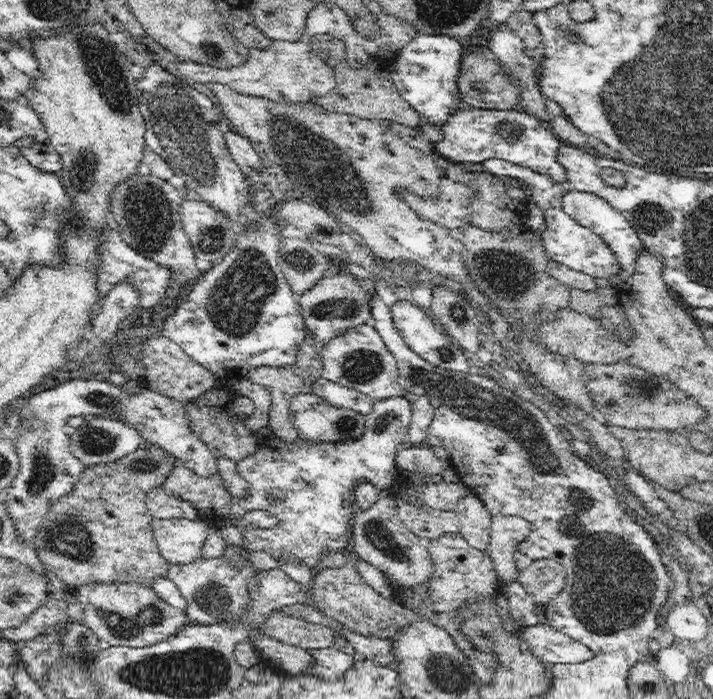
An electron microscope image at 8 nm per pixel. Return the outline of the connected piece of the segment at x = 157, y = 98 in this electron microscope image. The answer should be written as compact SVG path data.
M150 62L140 80L135 80L134 86L138 98L137 106L145 120L145 144L160 155L175 170L175 174L185 180L186 187L196 190L202 200L233 214L246 206L253 207L246 179L240 167L231 160L226 148L221 125L223 118L217 102L206 93L198 91L196 86L190 86L184 78L176 77L166 68L162 68L158 62Z

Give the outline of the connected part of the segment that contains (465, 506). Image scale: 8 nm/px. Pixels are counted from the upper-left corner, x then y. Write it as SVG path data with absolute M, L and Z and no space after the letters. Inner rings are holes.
M466 494L458 499L455 513L460 519L459 532L472 548L484 551L490 534L491 514L484 503L474 494Z

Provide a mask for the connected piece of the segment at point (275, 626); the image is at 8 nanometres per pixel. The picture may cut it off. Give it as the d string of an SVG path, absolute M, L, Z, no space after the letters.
M274 611L263 624L263 633L286 646L304 650L328 648L338 635L332 626L309 623Z

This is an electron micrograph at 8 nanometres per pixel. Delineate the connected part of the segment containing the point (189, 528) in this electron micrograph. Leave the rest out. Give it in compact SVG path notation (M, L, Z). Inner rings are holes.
M151 516L150 525L157 540L161 555L168 564L183 565L196 562L200 559L201 548L206 540L212 525L206 520L191 521L188 519L166 519L159 516Z

